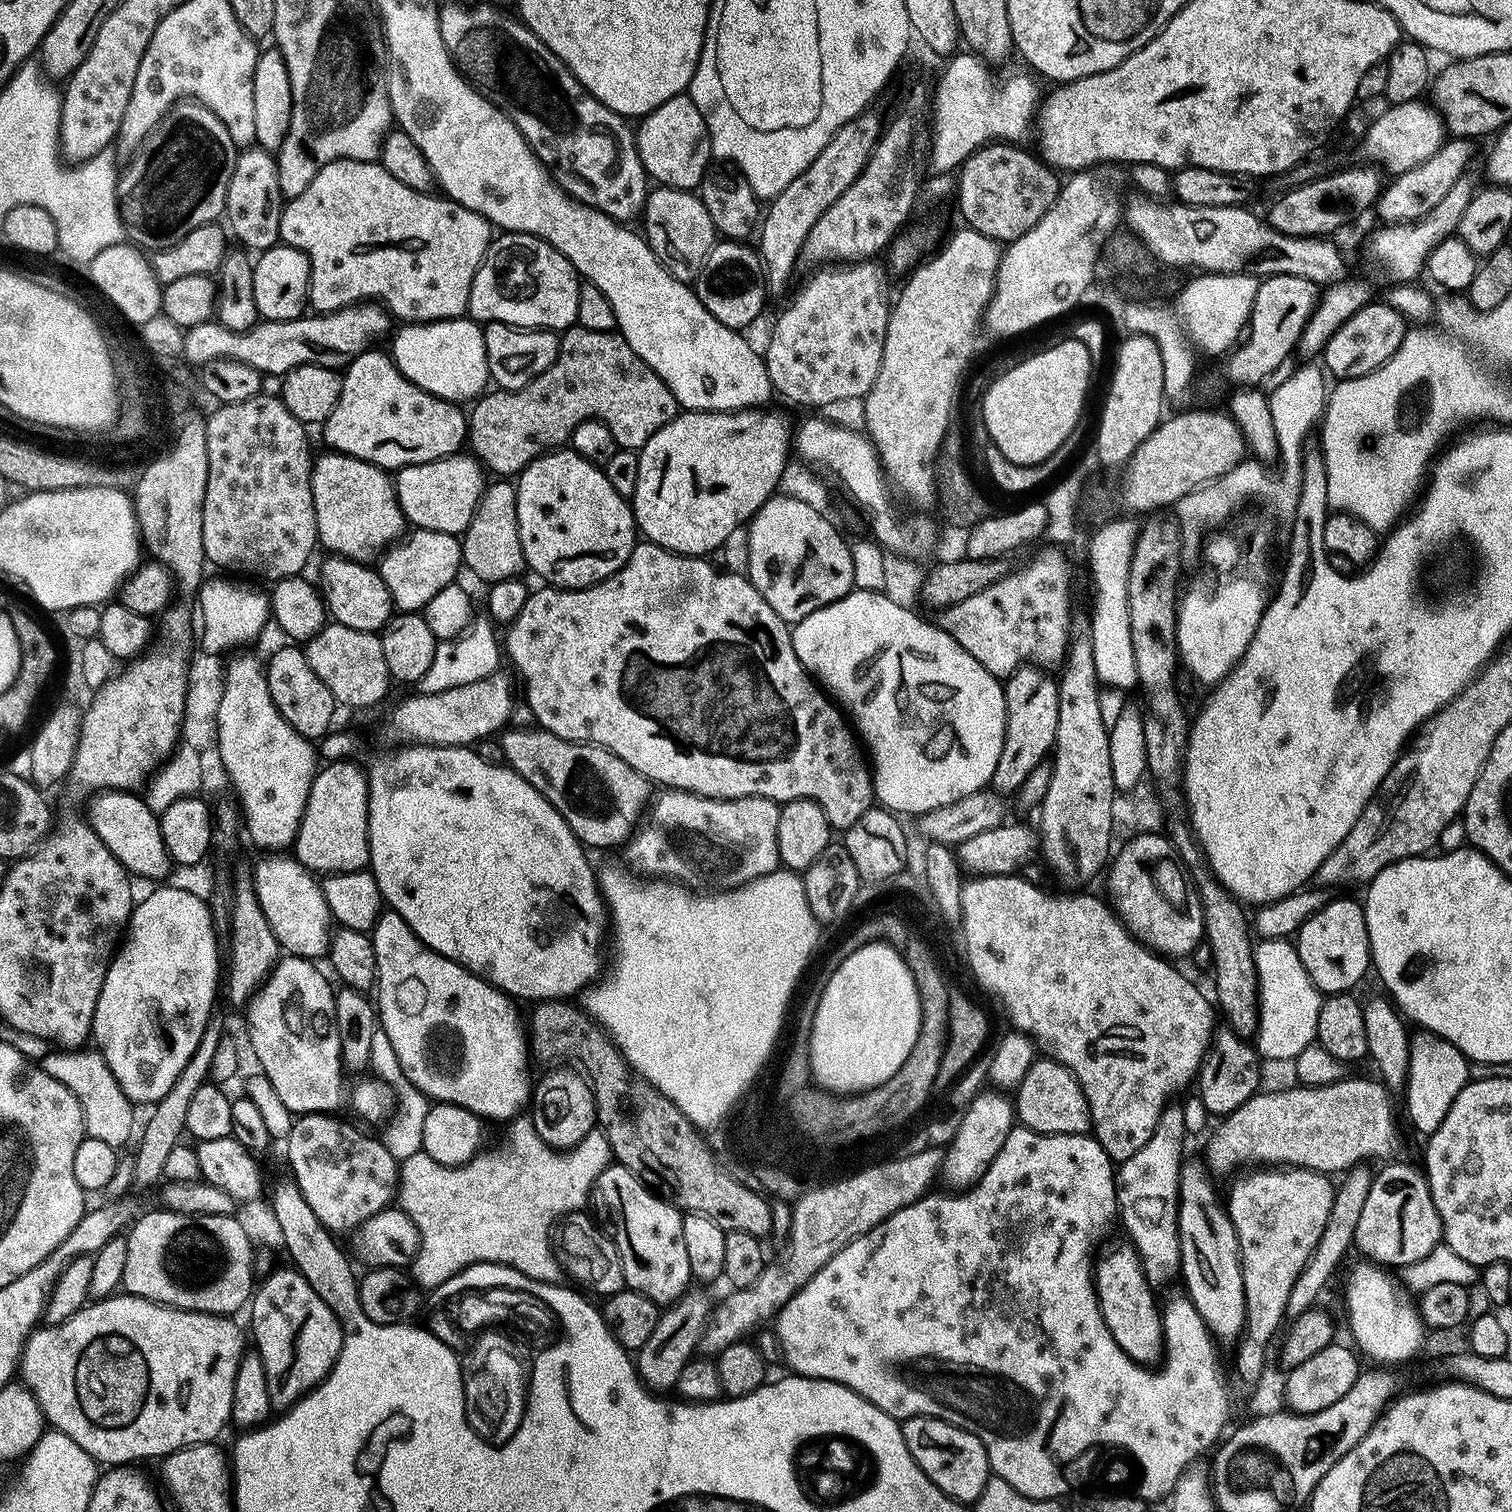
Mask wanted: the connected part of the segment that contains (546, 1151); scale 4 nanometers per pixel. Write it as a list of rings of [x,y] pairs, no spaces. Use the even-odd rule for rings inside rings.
[[[528,1114],[515,1117],[507,1128],[504,1141],[493,1152],[480,1150],[464,1164],[443,1165],[421,1150],[410,1154],[410,1158],[399,1165],[398,1207],[413,1220],[420,1235],[420,1249],[410,1265],[410,1275],[421,1289],[434,1290],[466,1266],[481,1262],[505,1264],[547,1284],[561,1279],[562,1265],[554,1251],[551,1224],[559,1216],[560,1220],[571,1213],[579,1213],[583,1204],[589,1203],[598,1174],[613,1163],[612,1147],[603,1132],[594,1130],[573,1148],[551,1148],[542,1142]]]

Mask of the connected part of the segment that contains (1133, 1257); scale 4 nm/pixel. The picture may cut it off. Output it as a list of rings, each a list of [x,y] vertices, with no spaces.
[[[1128,1242],[1112,1248],[1094,1264],[1096,1303],[1102,1318],[1118,1346],[1135,1364],[1156,1366],[1164,1355],[1164,1317],[1161,1305],[1156,1305],[1157,1294],[1148,1284],[1143,1262],[1136,1249]]]

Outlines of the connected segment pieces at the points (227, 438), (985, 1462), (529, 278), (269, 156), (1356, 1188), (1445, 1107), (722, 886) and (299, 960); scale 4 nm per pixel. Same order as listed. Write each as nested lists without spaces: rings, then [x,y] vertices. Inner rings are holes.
[[[276,394],[220,404],[213,410],[212,417],[207,417],[204,429],[208,451],[208,481],[202,510],[205,561],[232,572],[261,576],[267,582],[301,575],[312,551],[318,548],[312,493],[314,452],[308,449],[309,429],[286,410],[283,400]]]
[[[912,1416],[901,1423],[901,1432],[911,1456],[947,1496],[967,1504],[982,1496],[992,1471],[988,1452],[977,1435],[933,1416]]]
[[[504,232],[497,235],[488,245],[484,261],[472,279],[467,315],[477,322],[497,320],[503,324],[513,324],[515,328],[542,328],[563,330],[576,324],[578,314],[578,294],[582,280],[572,263],[554,246],[542,238],[525,232]]]
[[[259,146],[245,147],[236,157],[234,174],[230,174],[230,190],[226,194],[226,202],[224,203],[226,221],[228,220],[229,224],[227,227],[230,229],[231,235],[235,239],[237,236],[246,247],[253,248],[253,253],[256,254],[265,252],[267,248],[275,248],[277,244],[281,243],[280,219],[284,213],[285,203],[286,198],[278,186],[278,166],[275,155]]]
[[[1357,1166],[1348,1169],[1343,1177],[1344,1185],[1336,1188],[1336,1197],[1330,1210],[1330,1218],[1326,1218],[1326,1230],[1322,1230],[1322,1238],[1318,1238],[1318,1246],[1312,1252],[1312,1256],[1306,1262],[1302,1274],[1294,1282],[1288,1299],[1287,1315],[1295,1318],[1302,1315],[1307,1308],[1317,1303],[1316,1298],[1323,1292],[1324,1286],[1331,1280],[1336,1267],[1344,1260],[1348,1248],[1353,1247],[1356,1231],[1358,1230],[1358,1218],[1362,1218],[1362,1206],[1366,1206],[1366,1198],[1370,1194],[1370,1186],[1374,1175],[1373,1169],[1368,1166]]]
[[[1415,1029],[1410,1035],[1408,1079],[1404,1097],[1406,1110],[1413,1126],[1424,1136],[1429,1136],[1449,1112],[1454,1098],[1470,1079],[1470,1062],[1464,1052],[1453,1043],[1432,1031]]]
[[[664,790],[661,793],[661,796],[659,793],[651,801],[642,827],[633,831],[632,839],[623,845],[623,859],[631,871],[643,873],[648,878],[676,881],[693,890],[727,890],[741,888],[742,885],[781,867],[778,854],[778,818],[781,805],[777,801],[761,796],[712,800],[708,796],[699,796],[697,792],[679,790]]]
[[[285,955],[277,960],[268,979],[257,988],[256,993],[249,998],[246,1005],[246,1011],[248,1011],[248,1040],[252,1043],[252,1052],[256,1055],[257,1062],[260,1063],[259,1071],[268,1079],[270,1086],[274,1086],[274,1094],[278,1094],[278,1098],[282,1098],[282,1106],[286,1106],[286,1110],[293,1114],[306,1112],[327,1112],[332,1114],[337,1111],[335,1108],[344,1100],[344,1075],[346,1075],[346,1069],[344,1060],[340,1057],[338,1026],[334,1018],[334,998],[336,994],[333,985],[328,985],[327,978],[315,968],[316,966],[313,961],[306,960],[303,956]]]

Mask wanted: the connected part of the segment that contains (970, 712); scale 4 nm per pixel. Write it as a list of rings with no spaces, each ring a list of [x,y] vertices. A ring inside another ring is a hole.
[[[853,590],[841,600],[836,600],[824,608],[814,610],[814,614],[806,614],[792,628],[794,654],[798,654],[798,662],[815,678],[821,689],[850,717],[867,755],[870,757],[872,774],[872,790],[875,799],[893,814],[900,812],[929,812],[938,806],[946,806],[950,802],[958,802],[958,798],[966,798],[970,794],[987,789],[992,783],[992,775],[998,766],[998,756],[1002,754],[1002,744],[1006,734],[1006,702],[1004,701],[1004,684],[975,660],[950,634],[946,634],[935,623],[927,624],[920,616],[915,616],[913,609],[903,609],[881,592],[865,592]]]

